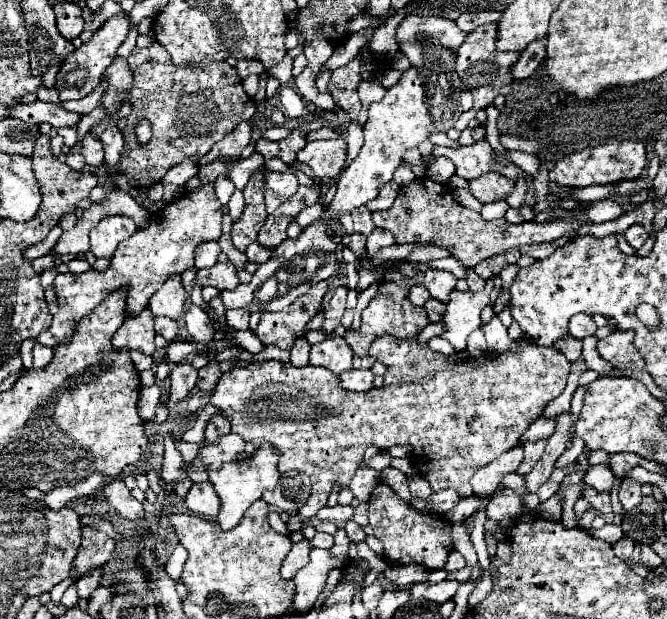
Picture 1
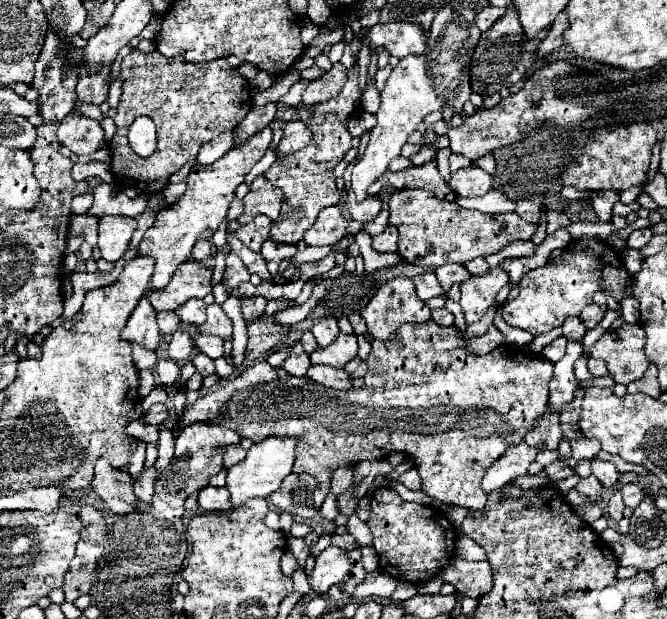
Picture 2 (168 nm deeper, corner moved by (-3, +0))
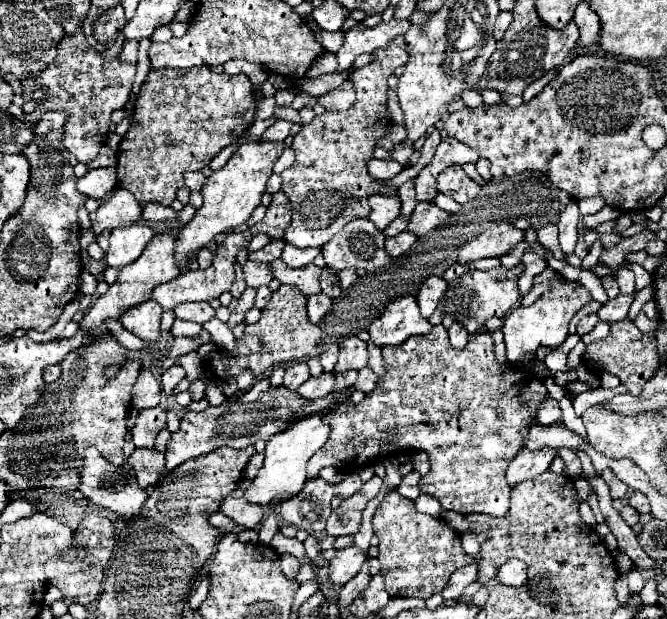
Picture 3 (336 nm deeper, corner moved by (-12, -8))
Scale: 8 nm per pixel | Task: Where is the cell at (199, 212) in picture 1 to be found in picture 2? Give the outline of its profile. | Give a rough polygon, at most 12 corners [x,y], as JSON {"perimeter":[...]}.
{"perimeter":[[271,128],[197,164],[187,192],[139,244],[163,288],[199,238],[225,220],[235,190],[263,158]]}

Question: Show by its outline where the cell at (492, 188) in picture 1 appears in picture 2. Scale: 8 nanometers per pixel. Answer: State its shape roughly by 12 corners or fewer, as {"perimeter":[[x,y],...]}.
{"perimeter":[[469,166],[451,172],[447,186],[457,196],[483,196],[491,176]]}

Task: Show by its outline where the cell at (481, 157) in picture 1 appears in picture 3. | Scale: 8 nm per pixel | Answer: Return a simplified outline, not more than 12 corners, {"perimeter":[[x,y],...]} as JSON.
{"perimeter":[[372,158],[368,174],[388,180],[400,174],[404,166]]}

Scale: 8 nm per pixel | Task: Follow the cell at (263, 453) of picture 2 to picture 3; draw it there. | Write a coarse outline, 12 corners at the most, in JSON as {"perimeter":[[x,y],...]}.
{"perimeter":[[322,412],[294,422],[266,442],[264,464],[244,492],[268,506],[296,496],[306,462],[330,428]]}

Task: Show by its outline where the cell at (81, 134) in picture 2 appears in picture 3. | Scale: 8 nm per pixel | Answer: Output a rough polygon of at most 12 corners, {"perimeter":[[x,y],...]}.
{"perimeter":[[139,42],[104,60],[62,44],[22,84],[24,112],[66,110],[64,146],[92,162],[132,90]]}

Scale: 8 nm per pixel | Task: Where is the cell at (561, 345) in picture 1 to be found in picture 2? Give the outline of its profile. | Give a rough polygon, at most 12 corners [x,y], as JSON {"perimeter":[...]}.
{"perimeter":[[569,316],[563,324],[567,340],[581,340],[587,328],[577,316]]}

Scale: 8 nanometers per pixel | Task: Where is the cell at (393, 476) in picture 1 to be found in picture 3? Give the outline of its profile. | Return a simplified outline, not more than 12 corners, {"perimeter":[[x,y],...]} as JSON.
{"perimeter":[[428,494],[416,498],[416,510],[440,518],[444,514],[440,502]]}

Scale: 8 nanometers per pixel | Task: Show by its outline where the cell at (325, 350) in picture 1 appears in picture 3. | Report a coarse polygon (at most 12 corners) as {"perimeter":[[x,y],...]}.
{"perimeter":[[350,336],[340,344],[334,372],[368,364],[366,342]]}

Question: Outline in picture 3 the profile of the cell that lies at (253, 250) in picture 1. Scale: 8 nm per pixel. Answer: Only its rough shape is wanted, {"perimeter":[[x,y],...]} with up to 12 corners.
{"perimeter":[[286,244],[280,258],[288,268],[310,264],[320,248],[300,252]]}

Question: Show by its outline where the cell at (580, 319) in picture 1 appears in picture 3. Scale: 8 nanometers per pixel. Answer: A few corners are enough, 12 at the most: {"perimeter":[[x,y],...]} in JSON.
{"perimeter":[[634,296],[608,300],[598,310],[606,324],[624,320]]}

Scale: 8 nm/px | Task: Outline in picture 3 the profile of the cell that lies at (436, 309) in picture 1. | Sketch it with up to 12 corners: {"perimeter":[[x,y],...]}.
{"perimeter":[[458,322],[448,328],[450,344],[464,348],[468,344],[468,332]]}

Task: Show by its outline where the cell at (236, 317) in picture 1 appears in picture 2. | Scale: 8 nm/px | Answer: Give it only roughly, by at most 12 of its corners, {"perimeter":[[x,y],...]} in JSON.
{"perimeter":[[241,296],[245,322],[257,320],[269,300]]}

